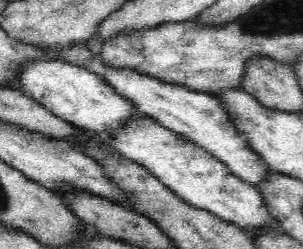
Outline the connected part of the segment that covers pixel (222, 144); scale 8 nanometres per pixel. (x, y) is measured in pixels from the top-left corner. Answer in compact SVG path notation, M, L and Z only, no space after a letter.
M87 41L75 42L75 44L53 44L53 46L32 46L32 44L29 46L41 49L49 58L59 59L73 66L85 67L85 69L99 74L116 94L132 103L137 114L155 119L159 125L198 144L201 149L223 162L235 176L250 185L259 184L267 176L268 166L250 150L245 137L238 134L222 103L207 93L197 92L172 82L163 82L158 78L134 70L107 66L101 60L100 53L92 52Z

